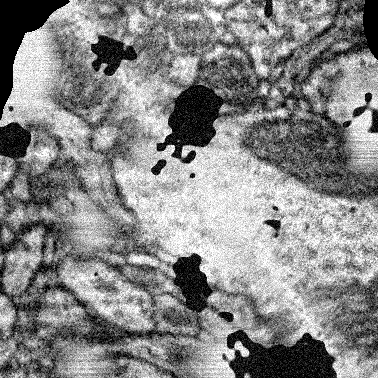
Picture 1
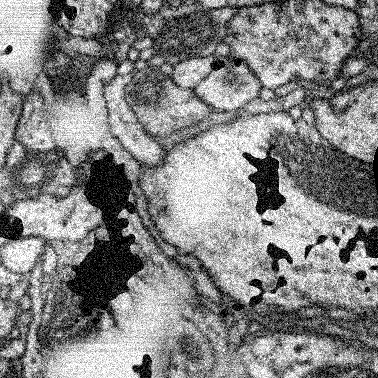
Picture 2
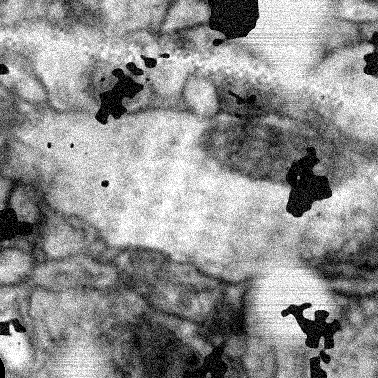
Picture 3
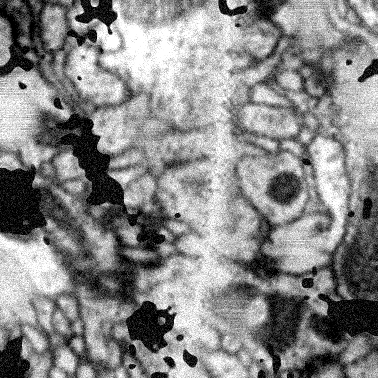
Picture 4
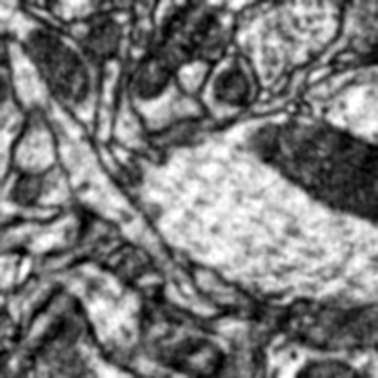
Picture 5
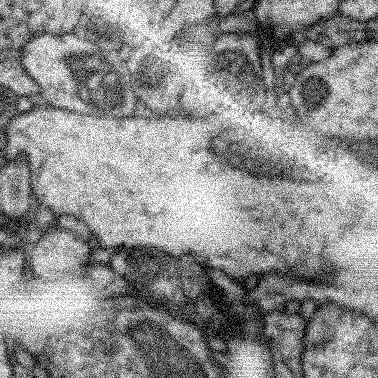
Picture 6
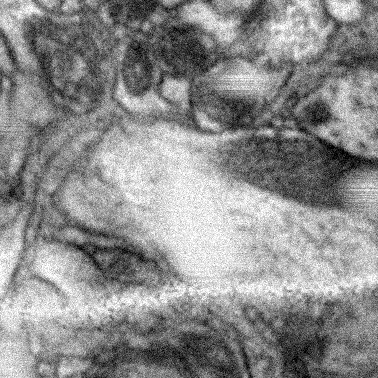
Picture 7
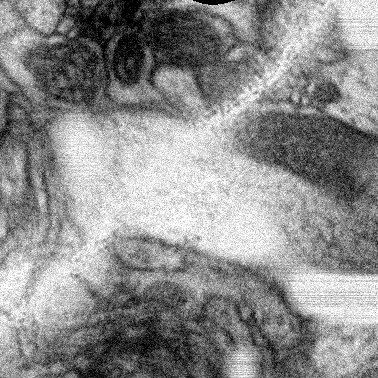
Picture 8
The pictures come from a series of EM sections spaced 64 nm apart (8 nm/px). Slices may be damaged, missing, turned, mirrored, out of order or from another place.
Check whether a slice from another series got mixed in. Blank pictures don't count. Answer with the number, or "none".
4

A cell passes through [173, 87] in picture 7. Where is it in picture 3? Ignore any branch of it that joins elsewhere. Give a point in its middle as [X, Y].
[201, 96]

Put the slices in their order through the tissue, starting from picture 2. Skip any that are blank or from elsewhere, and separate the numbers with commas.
2, 5, 1, 7, 8, 6, 3

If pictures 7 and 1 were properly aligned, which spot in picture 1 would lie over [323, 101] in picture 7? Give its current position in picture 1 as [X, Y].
[328, 78]

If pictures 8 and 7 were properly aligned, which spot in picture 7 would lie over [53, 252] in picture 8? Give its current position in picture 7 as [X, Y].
[36, 234]

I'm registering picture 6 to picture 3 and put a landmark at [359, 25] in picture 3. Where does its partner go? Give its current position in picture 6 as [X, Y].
[365, 22]

